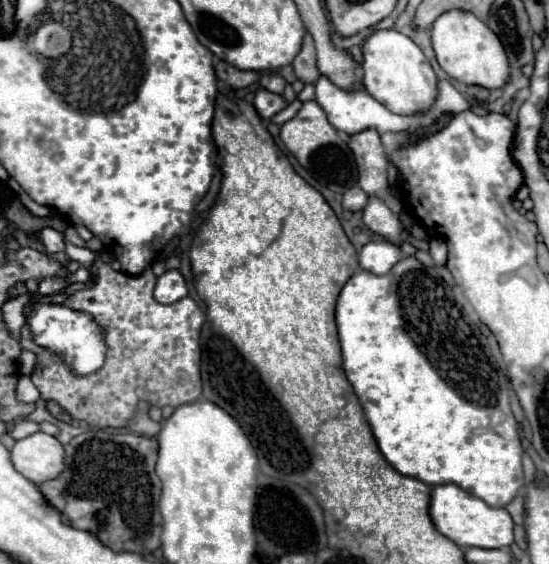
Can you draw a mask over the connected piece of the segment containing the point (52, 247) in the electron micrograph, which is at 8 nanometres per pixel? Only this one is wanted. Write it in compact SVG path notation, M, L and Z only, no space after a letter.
M45 227L43 231L39 231L37 235L31 235L33 241L39 241L45 245L47 253L57 253L57 251L65 251L65 239L61 231L55 231L51 227Z

